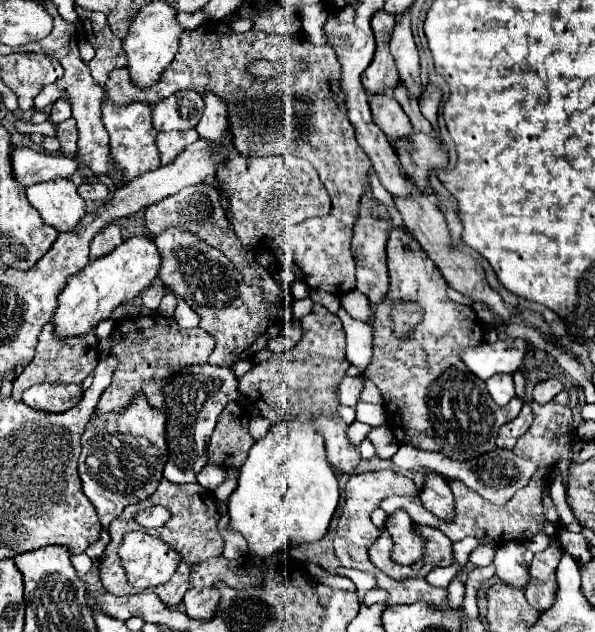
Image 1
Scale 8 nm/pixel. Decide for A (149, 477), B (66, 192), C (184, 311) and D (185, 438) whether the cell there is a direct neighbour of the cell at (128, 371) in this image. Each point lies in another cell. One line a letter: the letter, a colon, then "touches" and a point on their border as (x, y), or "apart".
A: touches (129, 401)
B: apart
C: touches (182, 326)
D: touches (171, 376)

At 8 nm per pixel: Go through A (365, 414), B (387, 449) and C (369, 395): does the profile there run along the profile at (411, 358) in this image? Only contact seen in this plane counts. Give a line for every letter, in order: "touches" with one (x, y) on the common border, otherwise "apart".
A: touches (386, 412)
B: touches (392, 433)
C: touches (375, 386)

